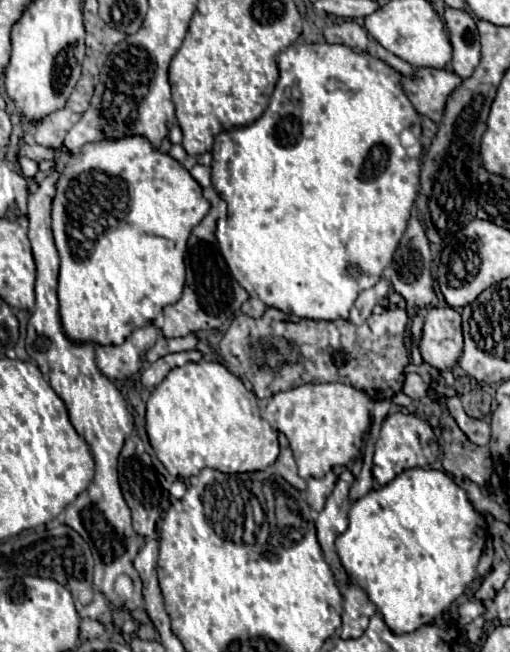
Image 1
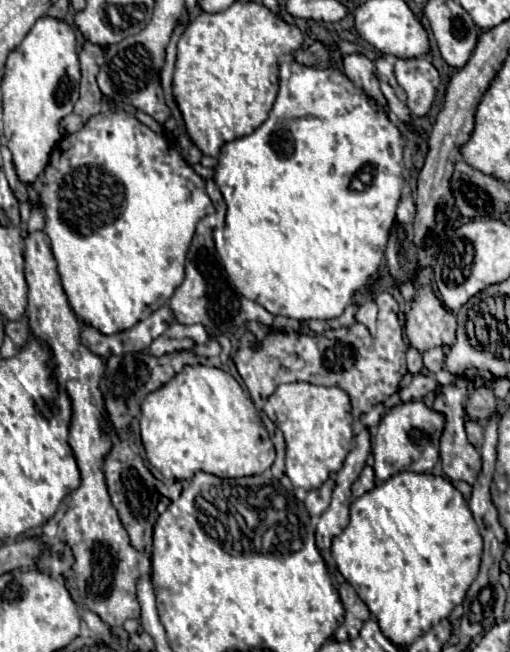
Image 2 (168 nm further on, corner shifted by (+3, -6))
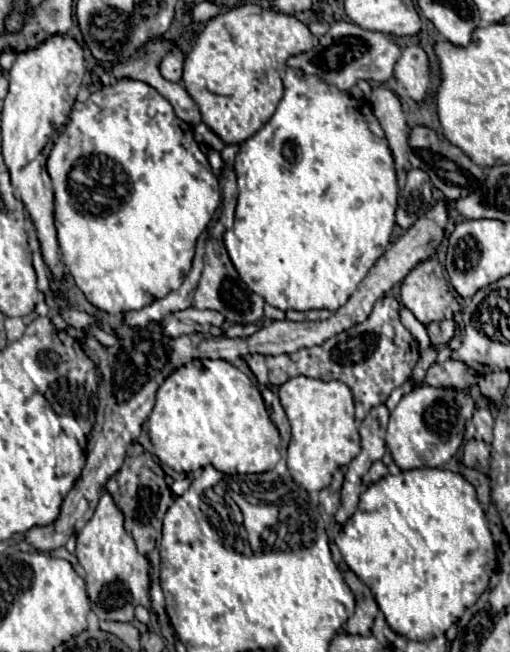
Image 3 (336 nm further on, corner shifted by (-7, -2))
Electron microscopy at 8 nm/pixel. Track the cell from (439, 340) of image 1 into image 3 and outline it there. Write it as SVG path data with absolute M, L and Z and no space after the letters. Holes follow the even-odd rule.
M436 254L416 264L416 268L412 268L412 272L402 280L400 304L412 310L422 324L454 318L460 312L456 298L448 290Z

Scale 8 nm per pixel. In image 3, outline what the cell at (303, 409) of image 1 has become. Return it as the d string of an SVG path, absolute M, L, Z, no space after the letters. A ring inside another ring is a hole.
M296 376L296 378L290 378L288 382L284 382L280 386L278 394L280 394L282 408L288 416L288 422L292 426L292 438L290 438L288 454L286 454L288 472L292 474L296 484L304 486L308 492L322 490L330 484L332 474L340 466L350 464L350 460L354 456L358 456L358 452L360 452L360 434L358 434L358 426L356 426L356 418L354 418L352 392L342 382L324 382L324 380L316 380L316 378L308 378L308 376Z

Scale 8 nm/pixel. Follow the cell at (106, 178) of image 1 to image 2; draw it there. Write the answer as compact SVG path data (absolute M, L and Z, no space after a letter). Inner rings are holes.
M128 112L98 114L98 116L90 118L82 130L68 134L58 142L56 152L50 156L50 162L44 170L44 180L42 180L42 188L40 188L40 202L42 202L44 214L46 214L44 232L50 238L50 246L52 246L54 258L58 262L58 274L60 274L60 282L62 282L62 288L66 292L68 304L70 304L72 312L78 316L78 320L82 320L84 324L90 324L92 328L98 328L106 336L124 332L124 330L132 328L134 324L138 324L140 320L144 320L146 316L150 316L160 306L168 306L170 296L176 292L176 288L184 280L184 258L186 258L190 240L194 236L194 228L196 228L200 218L214 212L214 204L210 202L210 198L204 192L204 180L176 152L176 146L166 136L152 132L148 126L138 122Z

